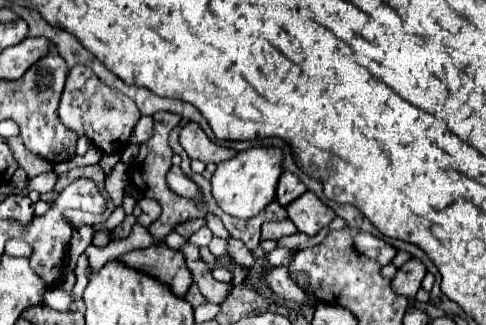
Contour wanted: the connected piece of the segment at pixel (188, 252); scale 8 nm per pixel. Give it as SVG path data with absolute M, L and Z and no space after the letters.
M186 240L182 246L180 246L180 252L184 254L186 258L186 266L190 268L192 276L194 276L194 282L198 284L202 296L208 300L208 302L214 302L214 304L222 304L222 300L228 296L228 292L232 290L232 284L228 282L216 282L212 278L212 274L206 270L206 264L200 260L198 256L198 246L192 244L190 240Z

